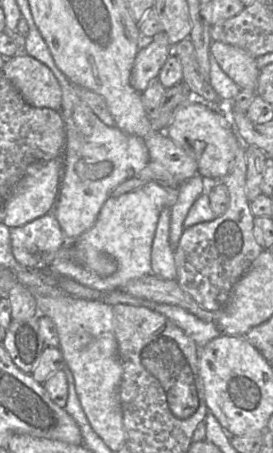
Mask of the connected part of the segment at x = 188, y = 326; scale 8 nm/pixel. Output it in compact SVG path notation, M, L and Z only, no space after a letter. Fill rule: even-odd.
M157 304L153 311L164 315L180 327L199 349L222 334L215 321L203 321L181 307Z

